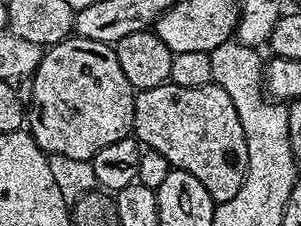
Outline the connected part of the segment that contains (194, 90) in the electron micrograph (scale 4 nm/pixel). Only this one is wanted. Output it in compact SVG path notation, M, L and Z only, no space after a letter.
M166 83L140 90L133 102L133 133L145 149L159 151L159 155L163 155L163 159L167 159L172 168L195 175L195 179L207 187L215 203L235 199L247 175L247 139L243 139L243 123L239 123L239 111L235 111L235 103L231 103L227 91L212 83L203 87L179 87Z

